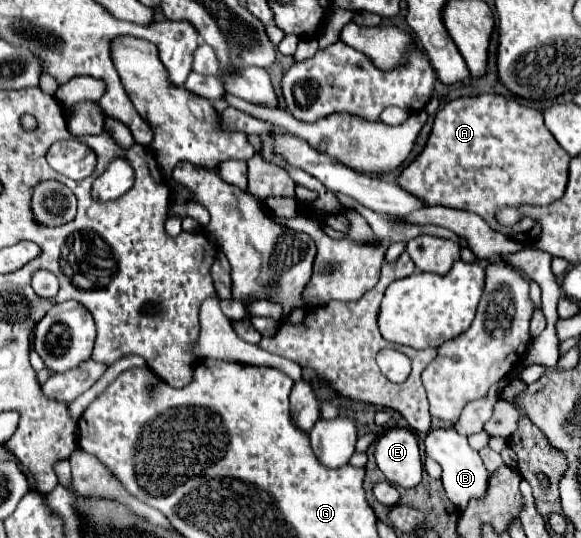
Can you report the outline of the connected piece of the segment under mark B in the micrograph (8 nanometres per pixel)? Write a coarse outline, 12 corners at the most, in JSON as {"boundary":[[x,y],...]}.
{"boundary":[[452,427],[424,439],[458,511],[484,497],[490,473]]}

